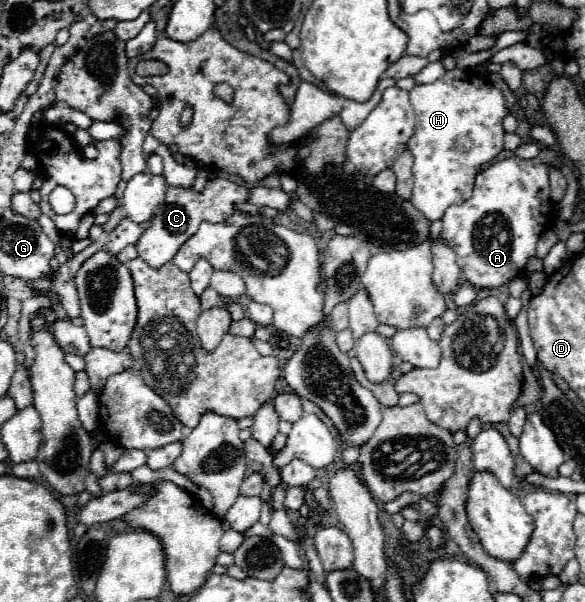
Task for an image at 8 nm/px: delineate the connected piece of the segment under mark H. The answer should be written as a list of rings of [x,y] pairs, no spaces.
[[[462,69],[446,71],[430,85],[416,85],[410,91],[410,101],[416,111],[416,129],[408,141],[414,155],[414,193],[410,201],[426,219],[438,221],[446,207],[462,205],[472,197],[480,167],[504,149],[502,119],[508,109],[500,89]]]

